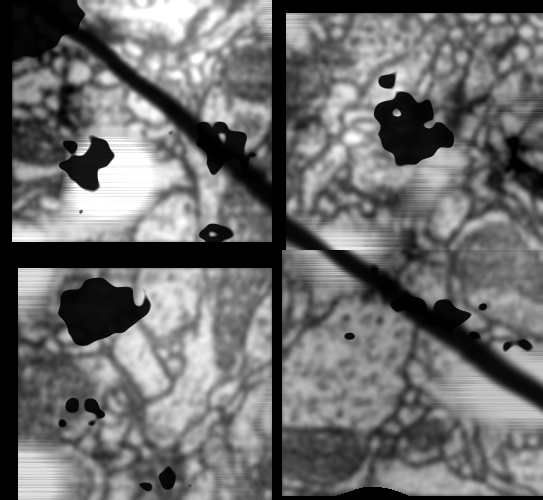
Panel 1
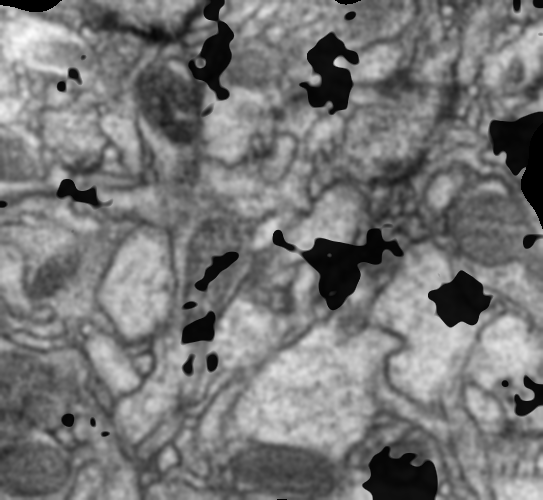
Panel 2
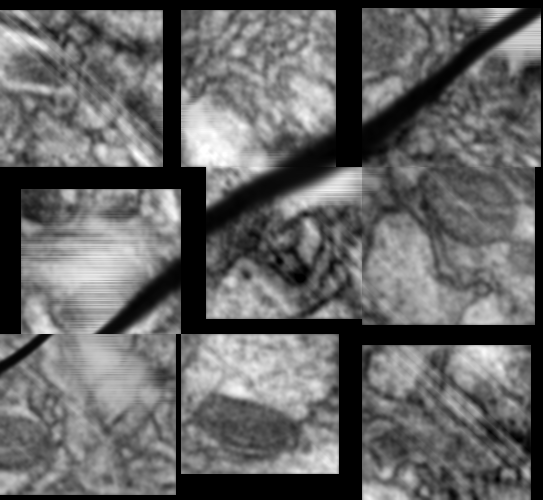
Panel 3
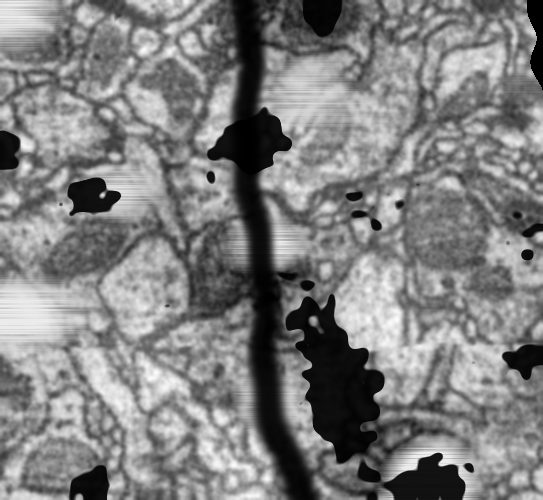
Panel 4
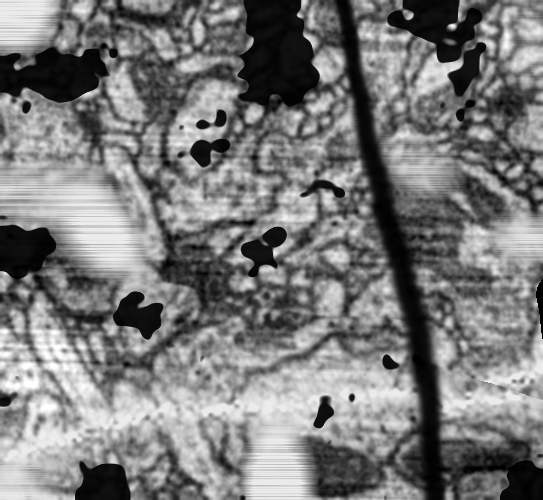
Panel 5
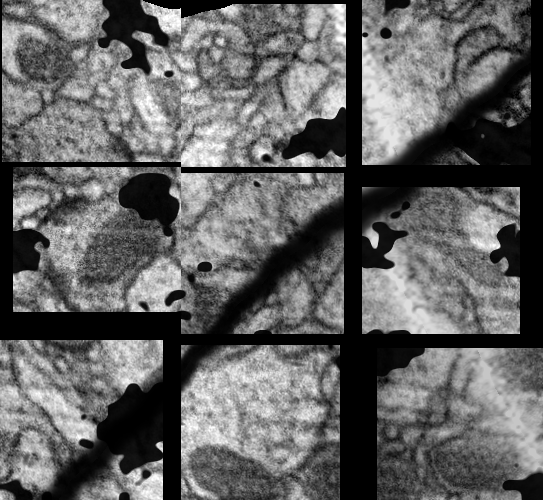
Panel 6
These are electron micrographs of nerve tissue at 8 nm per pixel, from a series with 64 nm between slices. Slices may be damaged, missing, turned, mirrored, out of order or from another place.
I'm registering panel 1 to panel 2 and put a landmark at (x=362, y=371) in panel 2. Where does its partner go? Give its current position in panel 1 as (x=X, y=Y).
(x=387, y=347)

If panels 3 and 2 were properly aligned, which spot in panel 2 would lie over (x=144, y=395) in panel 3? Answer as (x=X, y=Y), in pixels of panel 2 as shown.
(x=164, y=421)

